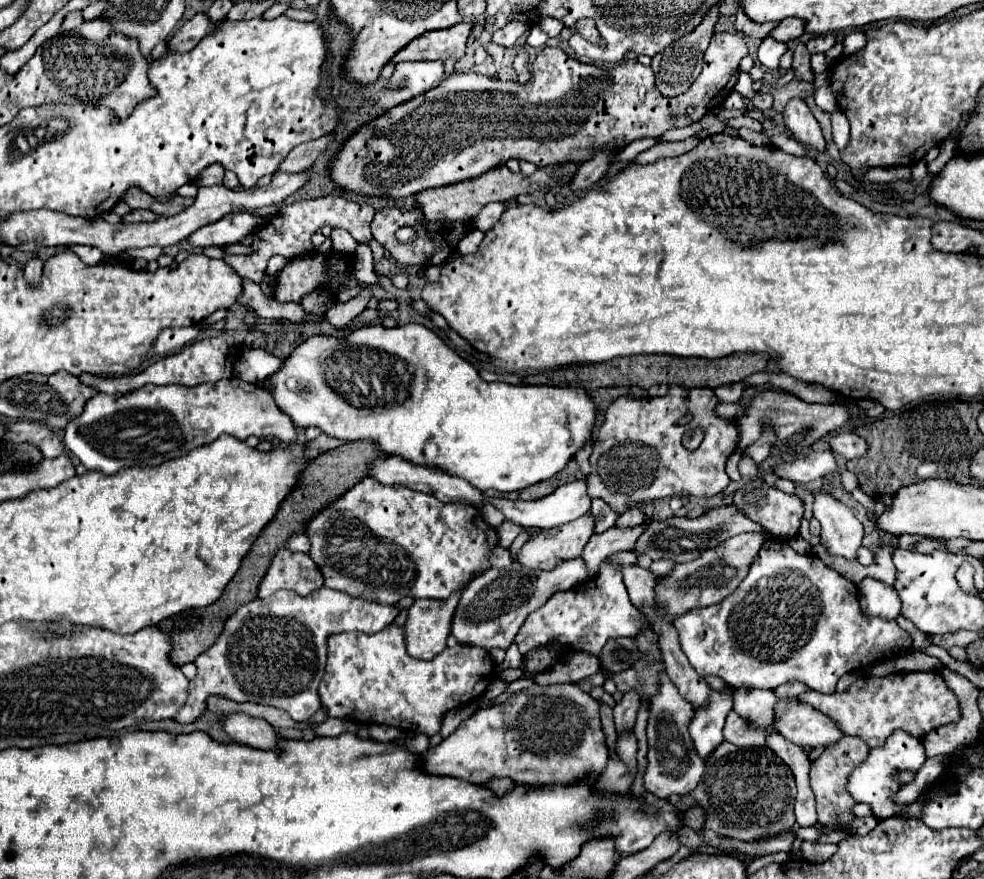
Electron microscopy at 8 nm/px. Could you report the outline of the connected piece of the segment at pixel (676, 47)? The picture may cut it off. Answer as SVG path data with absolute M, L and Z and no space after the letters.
M718 3L716 7L712 7L708 13L706 13L706 19L700 23L700 27L696 31L692 31L690 35L678 39L678 43L672 43L670 47L666 47L666 51L658 53L652 57L652 69L656 73L656 87L662 95L666 97L676 97L680 93L684 93L694 81L696 77L700 75L702 71L702 57L704 57L704 51L714 35L714 25L718 23Z

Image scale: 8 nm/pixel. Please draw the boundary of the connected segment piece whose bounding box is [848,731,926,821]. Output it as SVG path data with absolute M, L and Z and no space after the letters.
M894 731L890 735L890 739L886 741L886 745L882 747L876 747L876 749L870 749L870 755L868 759L856 767L850 775L850 781L848 781L848 791L850 795L858 801L858 803L868 803L872 809L874 809L874 815L882 821L882 819L888 819L896 813L900 813L906 805L896 805L890 801L890 797L900 789L898 783L892 779L892 775L896 773L898 767L904 767L904 769L910 769L910 771L918 771L926 761L926 755L924 755L924 745L920 739L916 737L910 737L908 733L904 731Z

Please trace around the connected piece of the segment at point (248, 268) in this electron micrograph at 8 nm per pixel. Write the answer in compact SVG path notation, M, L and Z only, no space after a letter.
M320 197L320 199L310 199L310 201L296 201L292 205L284 205L280 207L278 213L270 215L264 225L252 235L252 253L248 255L228 255L226 263L230 267L236 269L236 273L242 279L250 279L254 283L260 283L266 275L266 265L268 259L272 255L284 255L286 259L298 257L298 255L306 255L306 253L314 253L312 247L312 235L318 233L322 227L330 225L330 227L342 227L346 231L350 231L350 235L358 241L358 243L368 243L372 239L370 233L370 223L374 217L374 209L370 205L356 205L354 201L348 201L344 197Z

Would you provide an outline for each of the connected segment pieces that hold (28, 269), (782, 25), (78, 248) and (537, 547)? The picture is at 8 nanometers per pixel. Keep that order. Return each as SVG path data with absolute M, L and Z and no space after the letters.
M30 259L24 267L24 277L30 285L38 285L42 277L42 261L40 259Z
M784 19L778 23L778 27L768 35L780 43L790 43L798 35L804 33L804 21L802 19Z
M70 245L71 249L89 266L96 265L102 259L102 252L89 245Z
M582 515L580 519L570 521L562 527L542 529L526 541L518 555L518 561L530 569L552 571L560 563L580 557L584 545L592 535L592 529L594 519L590 515Z

